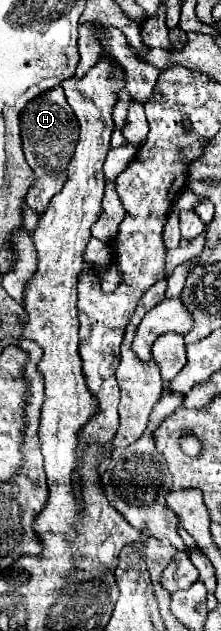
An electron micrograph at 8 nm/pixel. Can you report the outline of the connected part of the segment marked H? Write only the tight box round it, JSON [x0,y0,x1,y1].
[20,84,78,214]

